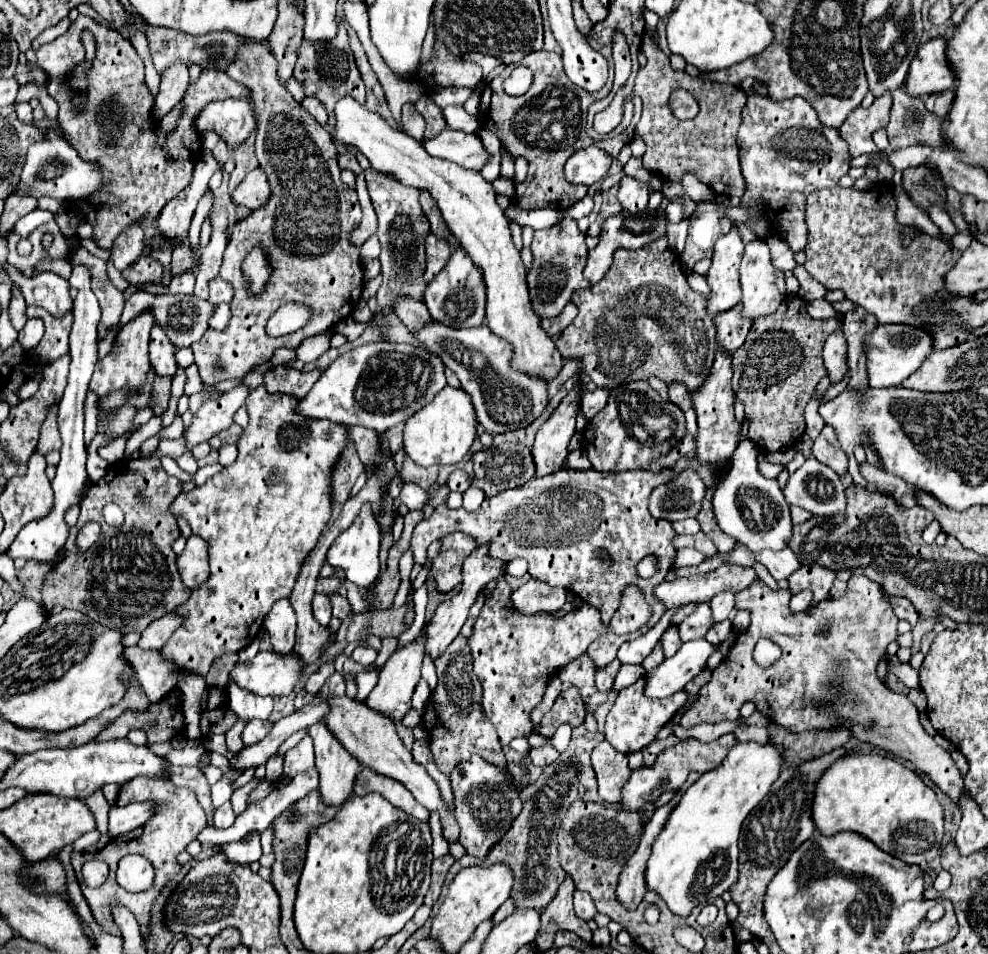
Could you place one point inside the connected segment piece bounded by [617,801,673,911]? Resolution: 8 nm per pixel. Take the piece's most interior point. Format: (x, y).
(631, 888)

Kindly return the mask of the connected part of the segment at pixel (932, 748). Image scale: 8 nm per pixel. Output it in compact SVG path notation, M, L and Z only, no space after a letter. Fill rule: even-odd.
M853 575L847 583L847 593L841 599L825 599L809 613L791 613L789 611L791 591L779 589L771 591L765 583L757 581L747 591L735 595L735 609L751 609L751 623L749 627L737 637L735 647L731 647L729 655L721 661L717 669L713 669L713 677L707 685L701 687L697 703L681 717L681 727L691 729L699 723L717 723L717 721L735 721L739 717L739 709L745 701L753 701L757 711L767 715L777 725L789 731L809 731L809 729L833 729L833 727L849 727L851 737L859 743L867 743L879 749L893 753L895 757L903 757L911 761L919 771L927 773L929 779L953 801L959 803L967 789L963 785L963 775L955 767L951 755L935 743L935 739L921 727L919 711L907 699L907 695L893 693L877 679L877 663L885 657L885 649L891 641L897 639L897 615L893 613L889 601L883 599L883 587L865 579L861 575ZM831 625L829 635L821 637L819 627ZM759 637L767 637L781 647L781 657L771 667L759 667L753 659L753 647ZM805 637L805 645L797 645L799 639Z

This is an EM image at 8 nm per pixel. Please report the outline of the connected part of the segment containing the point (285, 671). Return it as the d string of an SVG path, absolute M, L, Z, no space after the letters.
M261 651L251 661L237 663L231 673L229 681L247 689L255 695L289 695L299 677L301 677L301 659L293 653L289 659L281 659L273 655L273 651Z

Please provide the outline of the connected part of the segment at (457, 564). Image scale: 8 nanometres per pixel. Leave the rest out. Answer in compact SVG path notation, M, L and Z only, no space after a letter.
M445 535L441 549L433 559L431 575L437 591L451 591L461 583L463 561L473 553L475 543L471 535Z

